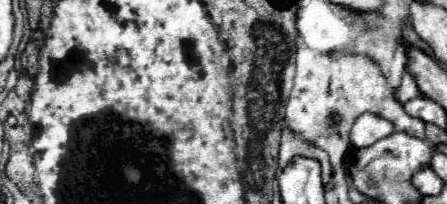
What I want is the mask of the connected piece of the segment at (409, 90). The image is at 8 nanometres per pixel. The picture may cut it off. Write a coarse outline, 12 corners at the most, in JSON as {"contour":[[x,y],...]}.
{"contour":[[406,73],[398,87],[398,101],[424,97],[416,79]]}

